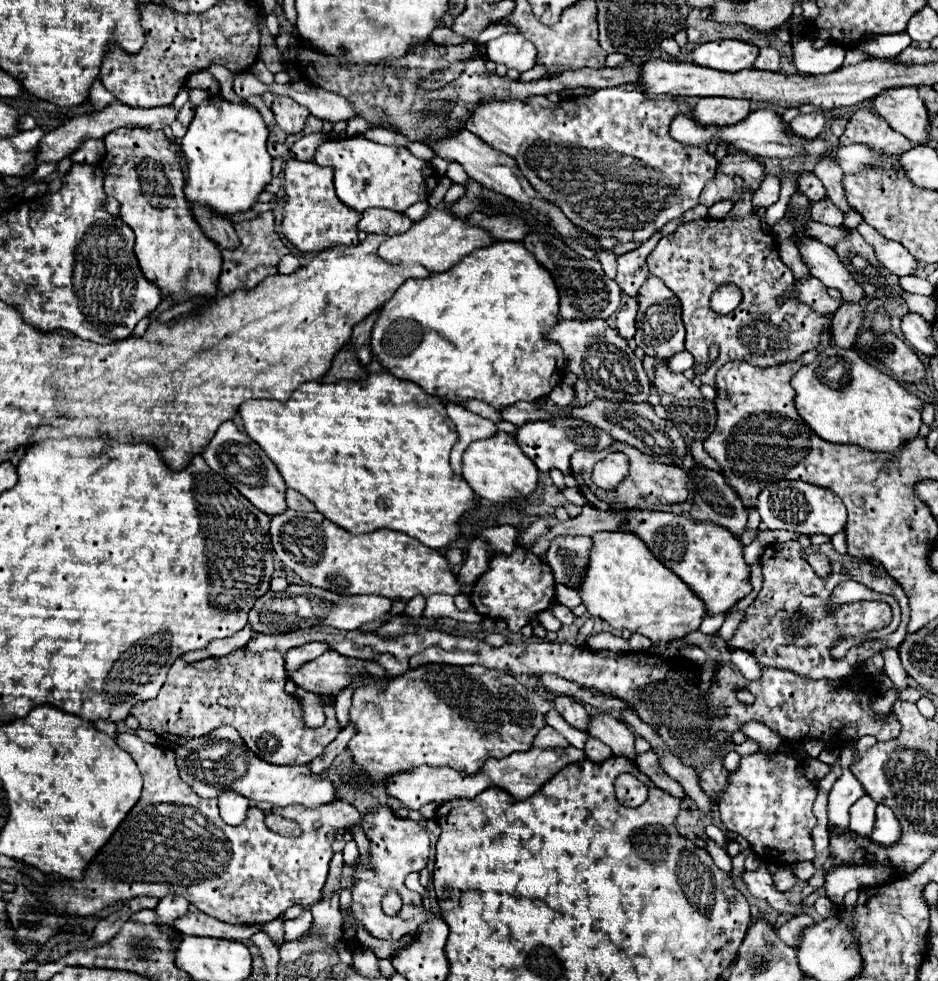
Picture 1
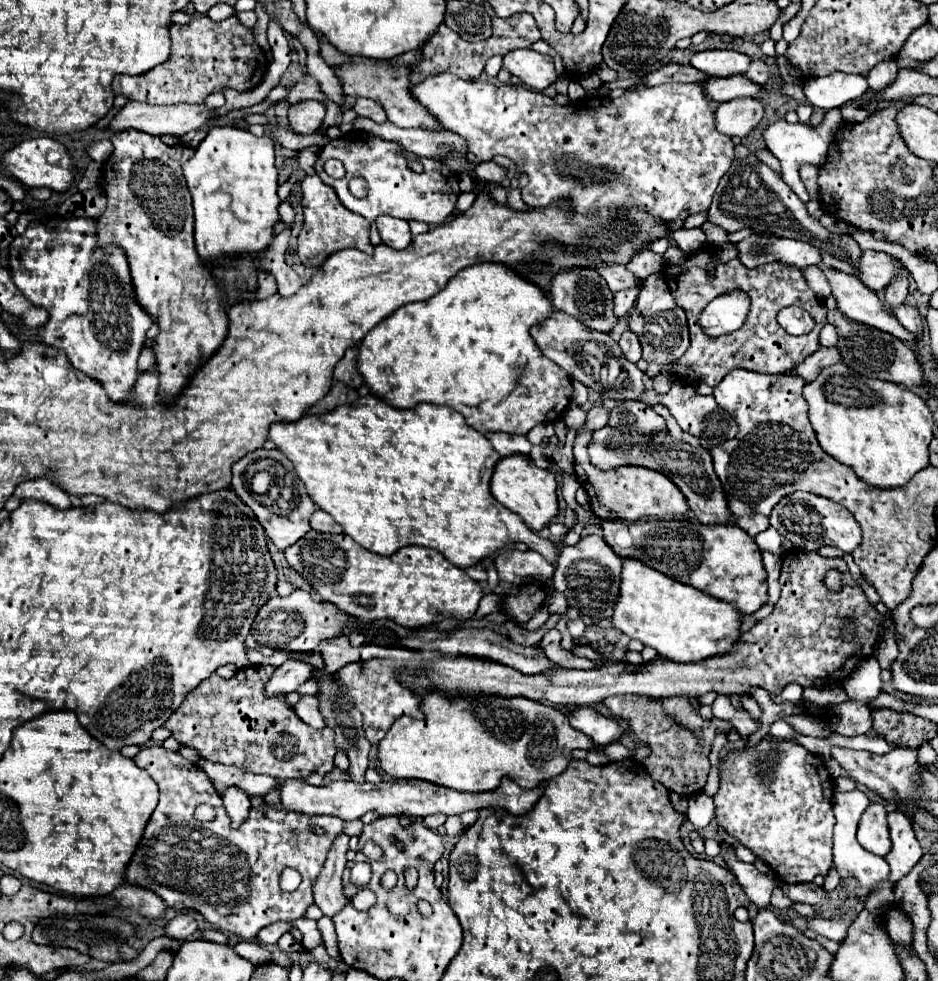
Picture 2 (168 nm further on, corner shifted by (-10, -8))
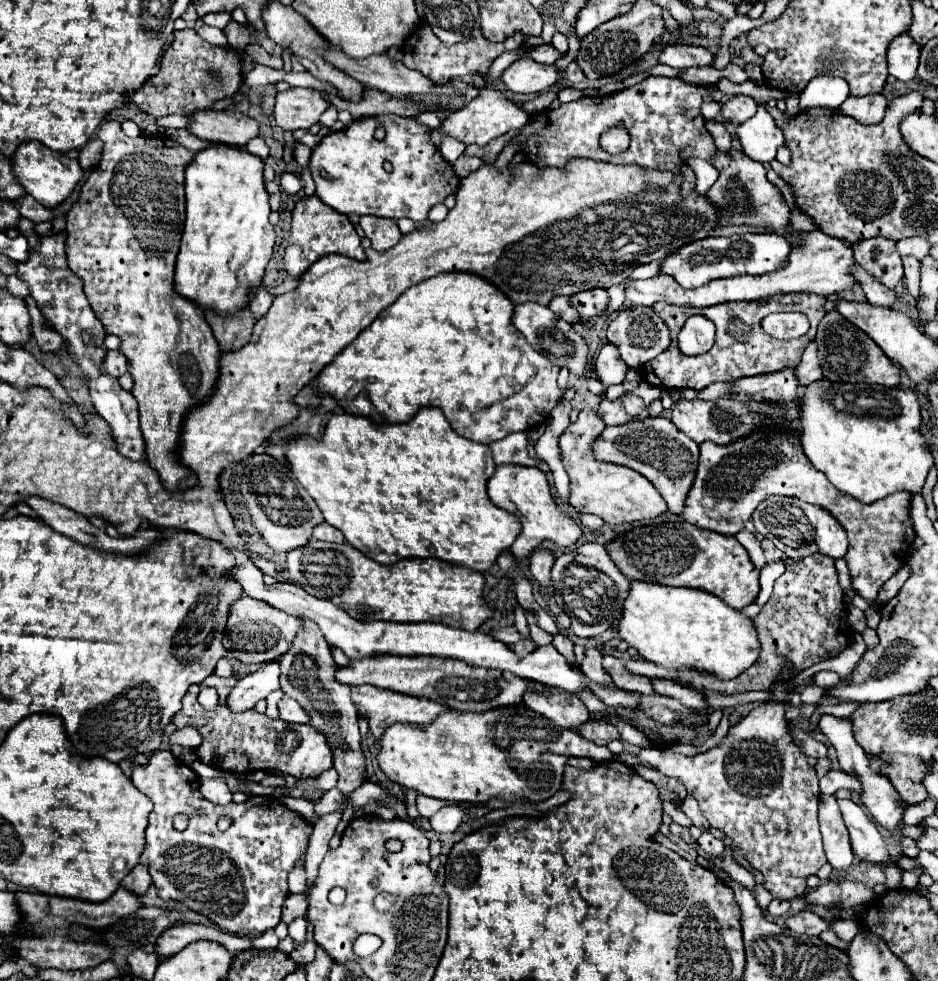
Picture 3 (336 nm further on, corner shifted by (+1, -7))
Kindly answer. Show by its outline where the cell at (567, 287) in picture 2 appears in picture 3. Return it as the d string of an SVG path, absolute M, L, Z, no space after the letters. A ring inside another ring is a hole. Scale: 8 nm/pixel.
M554 297L552 303L548 305L556 317L568 321L568 323L578 323L580 315L576 315L576 309L572 309L572 305L568 303L568 297Z

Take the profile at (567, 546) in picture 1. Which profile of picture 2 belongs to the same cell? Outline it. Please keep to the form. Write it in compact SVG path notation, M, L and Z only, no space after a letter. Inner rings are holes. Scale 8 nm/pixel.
M591 534L581 538L575 546L565 546L557 558L557 568L553 574L553 588L561 592L571 606L575 606L583 616L589 618L611 618L615 596L619 594L619 572L621 560L615 556L611 546L603 536ZM585 562L595 562L595 572L583 570Z

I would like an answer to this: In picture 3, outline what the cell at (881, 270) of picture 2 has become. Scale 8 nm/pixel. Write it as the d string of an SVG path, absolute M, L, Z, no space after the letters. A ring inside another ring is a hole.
M814 229L804 233L804 237L796 245L792 245L788 255L788 265L780 271L764 273L764 275L744 273L744 275L736 275L728 279L714 279L698 289L682 289L680 285L672 283L672 279L656 275L646 281L628 281L626 301L630 301L632 305L644 305L644 307L652 307L658 301L672 303L676 307L710 307L710 305L730 303L730 301L766 301L778 293L784 295L784 293L798 293L798 291L828 297L834 293L848 291L856 285L856 281L848 275L848 269L854 263L856 261L852 259L852 247L848 247L846 243L840 243L838 239L828 239L828 235Z

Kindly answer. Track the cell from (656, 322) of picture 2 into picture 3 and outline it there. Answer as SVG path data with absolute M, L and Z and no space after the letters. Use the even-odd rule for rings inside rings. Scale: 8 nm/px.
M628 307L620 311L618 317L608 325L606 335L608 335L608 343L618 347L620 357L632 369L640 369L644 363L658 357L670 345L668 327L664 325L664 321L658 319L658 315L650 307Z

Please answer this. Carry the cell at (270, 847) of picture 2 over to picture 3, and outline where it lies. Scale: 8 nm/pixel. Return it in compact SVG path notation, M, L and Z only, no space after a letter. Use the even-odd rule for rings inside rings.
M158 751L150 757L150 763L146 767L134 767L132 783L154 803L154 811L150 813L150 823L146 829L146 849L140 861L148 863L150 875L154 879L152 883L156 885L158 895L164 901L180 901L192 911L208 917L218 927L240 937L262 935L264 931L274 929L280 923L282 903L288 897L288 873L304 855L308 839L312 835L312 827L302 815L290 811L274 797L250 795L244 803L232 801L228 805L214 805L200 795L198 775L192 773L192 769L176 759L170 751ZM176 813L186 813L190 817L190 825L182 833L172 827L172 819ZM222 813L230 815L234 823L228 831L220 833L216 829L216 821Z

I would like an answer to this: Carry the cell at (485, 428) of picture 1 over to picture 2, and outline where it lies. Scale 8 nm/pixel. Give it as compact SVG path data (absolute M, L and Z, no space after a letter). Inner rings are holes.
M487 432L485 438L491 442L491 446L501 454L501 456L509 456L513 452L519 454L529 454L531 444L525 436L511 436L507 432Z

